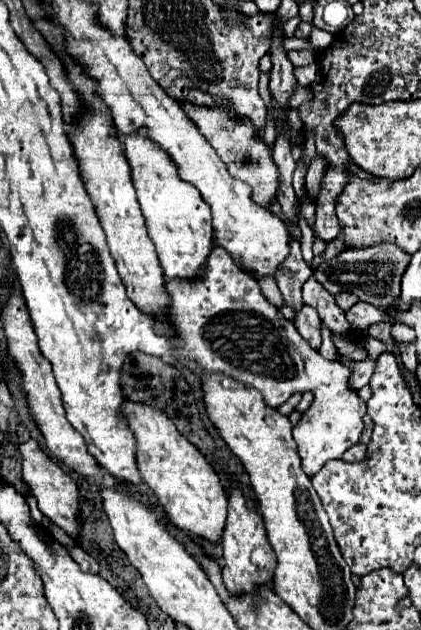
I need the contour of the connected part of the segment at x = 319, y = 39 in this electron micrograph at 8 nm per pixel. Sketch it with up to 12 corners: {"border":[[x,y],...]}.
{"border":[[314,27],[306,41],[312,49],[322,51],[330,45],[334,35]]}

